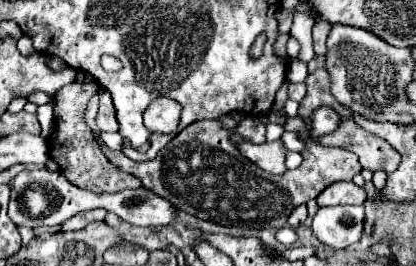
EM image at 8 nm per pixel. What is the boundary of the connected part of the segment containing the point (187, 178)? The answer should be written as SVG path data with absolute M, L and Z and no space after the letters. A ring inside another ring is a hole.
M245 116L233 130L227 130L227 128L223 128L223 124L219 122L219 120L199 120L199 122L193 122L191 126L187 126L185 130L181 130L171 142L169 142L169 146L165 146L165 150L161 150L161 154L157 154L157 158L155 160L149 160L149 162L133 162L133 160L129 160L123 152L113 152L113 150L107 150L105 146L103 146L103 150L105 150L105 154L107 154L107 158L117 166L117 168L121 168L123 172L127 172L127 174L133 174L135 178L139 178L141 182L143 182L143 186L147 188L147 190L151 190L151 192L155 192L155 194L161 194L165 200L169 200L175 208L179 208L179 210L183 210L183 212L187 212L187 214L191 214L191 216L197 216L197 218L203 218L203 220L209 220L209 222L215 222L215 224L221 224L221 226L241 226L241 228L275 228L275 230L279 230L279 228L283 228L285 224L287 224L287 218L289 218L289 214L297 208L297 206L301 206L301 204L305 204L305 202L309 202L311 198L317 198L327 186L331 186L333 182L339 182L339 180L351 180L355 174L359 174L361 172L361 164L359 164L359 160L357 160L357 156L353 154L353 152L347 152L347 150L337 150L337 148L323 148L323 146L319 145L316 141L315 136L312 139L312 132L308 131L305 122L303 122L302 118L295 118L288 121L285 126L285 129L288 131L292 131L295 133L299 133L303 131L305 133L305 137L302 139L305 145L305 150L301 153L303 160L301 166L297 168L297 170L287 170L285 174L279 174L279 176L275 176L275 174L267 174L267 172L263 172L261 168L257 168L251 160L247 160L241 152L239 152L239 144L237 142L233 142L231 140L231 134L237 134L237 136L241 136L245 142L254 142L255 144L264 143L266 141L266 126L259 120L259 118L255 118L255 116Z

